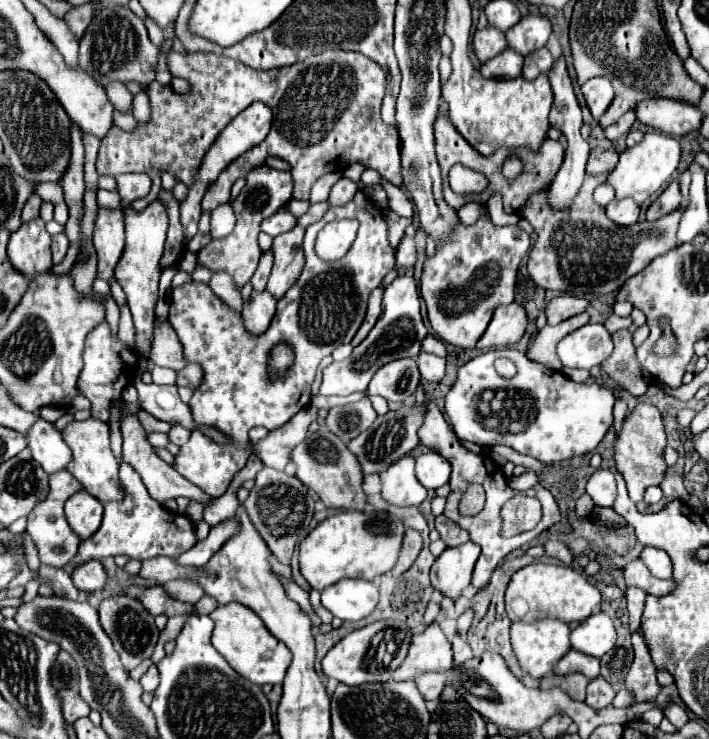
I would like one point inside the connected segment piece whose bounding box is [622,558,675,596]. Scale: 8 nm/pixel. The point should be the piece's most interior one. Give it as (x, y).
(636, 574)

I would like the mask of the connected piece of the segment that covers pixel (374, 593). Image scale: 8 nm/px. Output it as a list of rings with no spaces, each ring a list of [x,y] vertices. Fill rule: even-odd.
[[[343,578],[341,582],[321,590],[321,602],[333,616],[355,622],[367,618],[375,610],[379,602],[379,588],[369,580]]]

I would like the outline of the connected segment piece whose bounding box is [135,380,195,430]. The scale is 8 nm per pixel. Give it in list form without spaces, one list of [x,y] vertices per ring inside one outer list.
[[[141,380],[135,382],[139,390],[141,408],[147,410],[151,416],[165,420],[169,424],[181,424],[189,430],[195,428],[191,418],[191,410],[187,404],[181,402],[177,394],[177,386],[159,386],[159,384],[143,384]]]

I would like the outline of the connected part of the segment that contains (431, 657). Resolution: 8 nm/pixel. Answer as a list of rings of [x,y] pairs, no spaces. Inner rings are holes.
[[[437,622],[425,626],[423,632],[413,634],[403,664],[393,672],[393,680],[413,680],[421,672],[447,672],[453,666],[451,642],[441,632]]]

